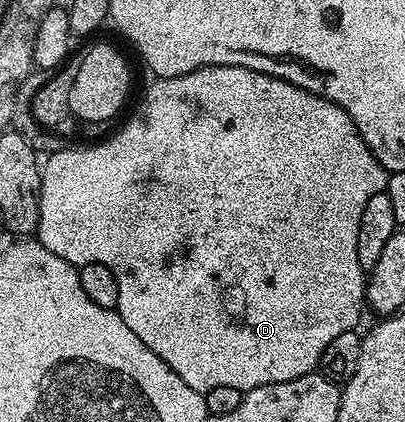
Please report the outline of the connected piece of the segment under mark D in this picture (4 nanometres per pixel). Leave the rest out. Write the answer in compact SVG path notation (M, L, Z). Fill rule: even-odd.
M213 65L201 67L177 77L168 79L155 77L150 81L152 83L148 85L139 108L128 117L127 124L112 139L107 139L104 143L95 143L92 147L67 147L64 151L55 151L48 159L42 160L43 180L39 186L39 230L37 232L39 242L45 245L45 249L49 249L49 253L57 253L57 257L69 261L76 269L90 263L108 267L113 277L117 277L119 316L123 318L125 325L129 325L129 329L133 329L133 333L137 333L137 337L141 337L141 341L145 341L145 345L149 345L149 349L153 349L153 353L157 353L157 357L161 357L161 361L165 361L165 365L169 365L169 369L173 369L173 373L177 373L177 377L181 377L181 381L185 381L185 385L189 385L189 389L206 393L209 389L217 389L220 385L229 385L229 389L246 393L261 385L293 381L302 375L312 374L318 368L319 358L325 353L329 341L341 337L341 333L354 331L360 326L359 318L362 317L363 311L365 312L365 272L361 261L357 261L357 229L361 225L361 213L365 210L369 197L373 197L373 193L386 191L388 171L379 163L377 157L369 149L369 145L365 145L357 125L345 109L337 106L332 99L314 95L313 92L306 91L304 87L298 87L286 78L261 74L259 71L254 71L252 67Z

